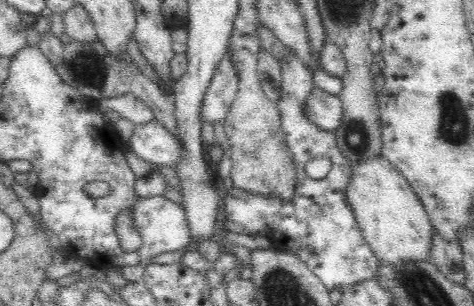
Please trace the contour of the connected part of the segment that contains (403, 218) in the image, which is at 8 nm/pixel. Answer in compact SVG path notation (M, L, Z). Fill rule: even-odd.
M382 156L371 161L352 163L353 176L346 187L346 200L356 217L358 229L378 264L426 262L431 260L435 230L407 180L403 178Z

